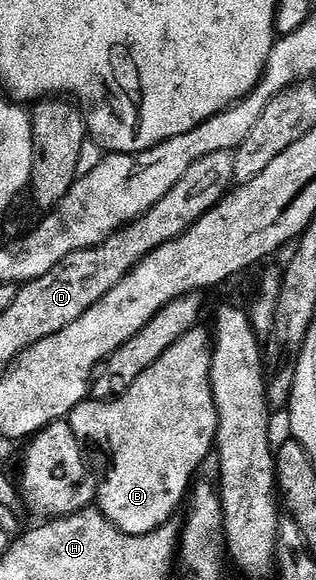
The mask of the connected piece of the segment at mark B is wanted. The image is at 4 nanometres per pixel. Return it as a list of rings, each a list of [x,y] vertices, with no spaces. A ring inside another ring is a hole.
[[[169,351],[157,358],[124,396],[106,402],[88,398],[69,417],[80,442],[96,444],[111,456],[111,469],[97,488],[97,507],[114,528],[130,536],[155,532],[178,508],[180,511],[196,479],[195,471],[216,447],[219,415],[211,399],[211,385],[191,376],[190,362],[175,360],[175,355]]]

